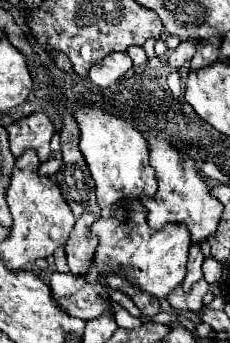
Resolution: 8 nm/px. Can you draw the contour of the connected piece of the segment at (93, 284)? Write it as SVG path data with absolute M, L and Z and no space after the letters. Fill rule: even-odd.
M132 201L128 205L128 221L118 223L116 231L112 233L112 223L100 221L92 225L92 231L98 237L98 247L92 257L92 265L84 275L68 273L52 273L50 287L52 297L58 305L62 305L72 317L80 317L84 321L96 319L102 313L110 313L114 317L114 307L110 305L110 285L106 285L108 275L118 275L138 287L142 293L148 293L152 299L166 299L184 279L186 275L186 261L190 249L190 235L186 227L180 225L166 225L160 231L154 231L146 223L146 209L140 201Z

